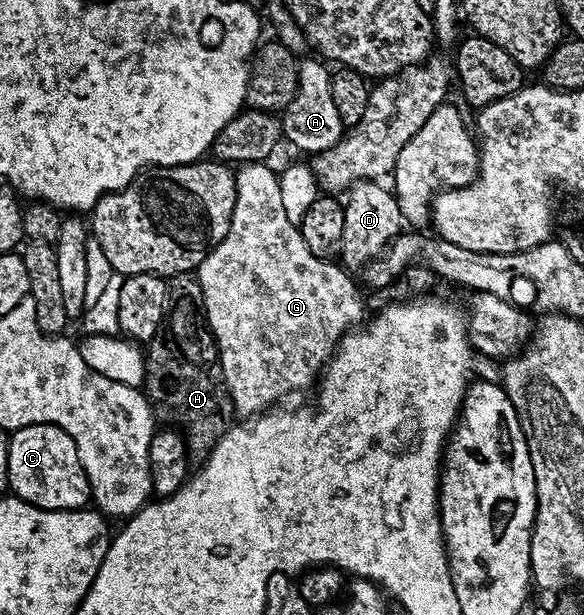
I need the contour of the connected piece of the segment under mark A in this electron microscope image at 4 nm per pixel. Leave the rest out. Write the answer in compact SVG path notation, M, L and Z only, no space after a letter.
M316 60L299 61L296 70L296 93L290 106L282 113L283 139L287 143L289 140L294 147L301 148L307 154L330 150L346 131L342 118L338 118L338 109L335 108L334 98L330 94L332 72L327 63Z

